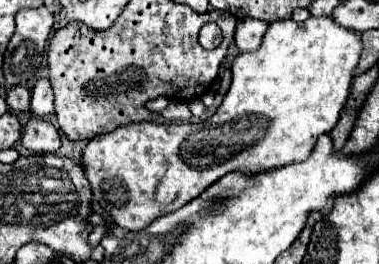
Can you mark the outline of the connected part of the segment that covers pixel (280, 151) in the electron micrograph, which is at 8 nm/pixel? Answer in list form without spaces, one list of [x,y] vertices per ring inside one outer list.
[[[311,16],[301,24],[293,20],[271,22],[259,50],[241,52],[233,60],[231,86],[221,106],[209,120],[199,124],[135,122],[89,140],[87,148],[83,150],[83,168],[91,182],[95,200],[111,214],[113,224],[135,232],[143,230],[159,216],[179,210],[229,172],[239,170],[247,176],[255,176],[307,160],[317,138],[321,134],[329,134],[339,120],[343,104],[349,96],[353,70],[359,62],[361,48],[359,32],[339,28],[331,16]]]

